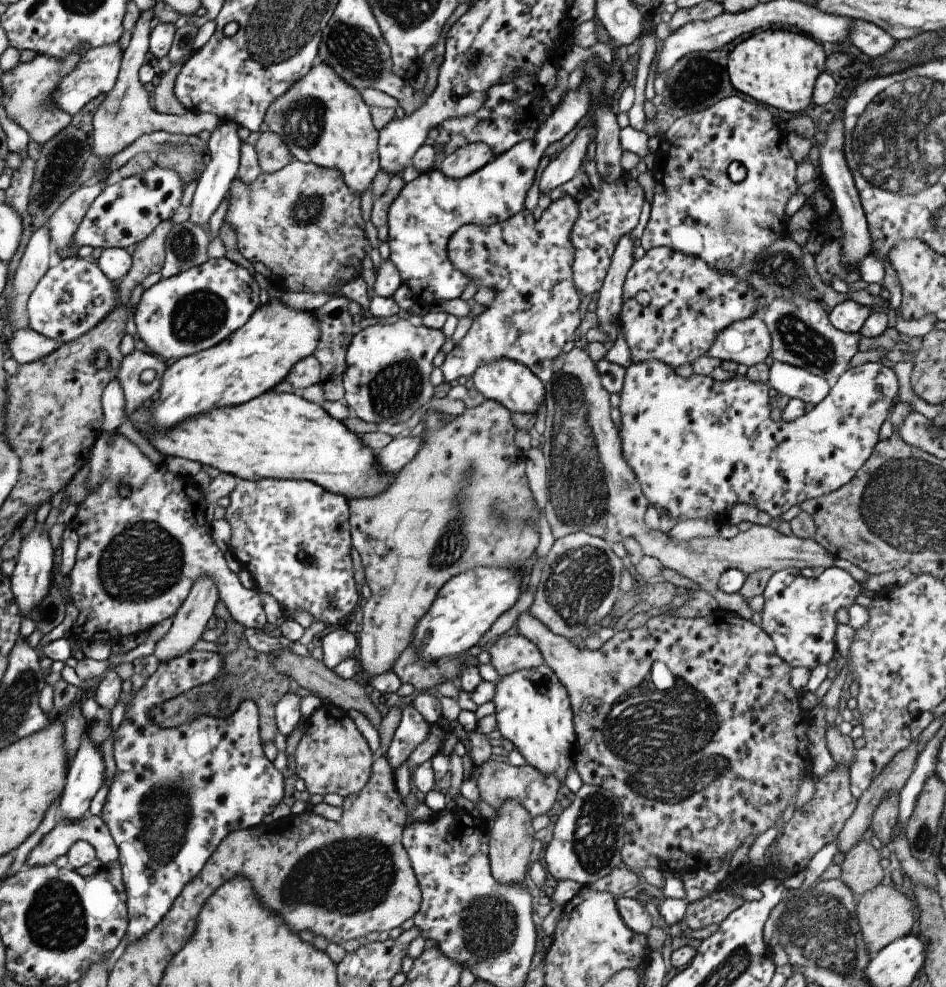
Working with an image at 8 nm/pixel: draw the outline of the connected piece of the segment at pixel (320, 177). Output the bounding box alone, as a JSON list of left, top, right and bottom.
[223,158,366,296]

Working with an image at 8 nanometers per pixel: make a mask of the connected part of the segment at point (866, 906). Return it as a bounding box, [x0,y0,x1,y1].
[855,881,915,954]

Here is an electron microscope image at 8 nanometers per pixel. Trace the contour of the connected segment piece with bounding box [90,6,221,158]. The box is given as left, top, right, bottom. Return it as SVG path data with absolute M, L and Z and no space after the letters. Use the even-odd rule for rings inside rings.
M153 6L145 12L139 12L139 16L132 27L128 46L123 50L123 56L121 56L121 66L119 66L117 80L115 80L113 88L105 93L103 102L97 106L97 110L93 113L91 121L93 142L91 143L90 154L97 156L97 158L111 158L115 152L123 150L125 146L142 134L165 131L171 134L185 134L186 136L196 135L201 130L205 130L205 132L215 130L217 124L221 121L211 113L187 111L183 116L161 115L150 108L149 95L143 88L143 84L139 82L138 70L143 63L148 61L146 54L149 50L149 34L151 32L149 23L155 18L153 12Z

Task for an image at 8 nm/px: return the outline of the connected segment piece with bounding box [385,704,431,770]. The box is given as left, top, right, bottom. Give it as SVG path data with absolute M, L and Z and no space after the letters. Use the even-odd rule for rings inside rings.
M412 704L401 709L401 717L389 746L386 751L386 758L391 769L397 768L401 762L405 762L411 751L425 742L429 734L430 724L421 720L421 714L415 710Z

